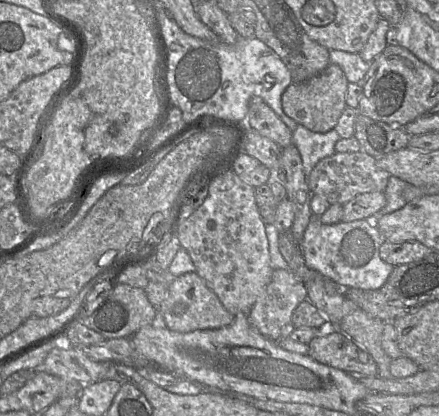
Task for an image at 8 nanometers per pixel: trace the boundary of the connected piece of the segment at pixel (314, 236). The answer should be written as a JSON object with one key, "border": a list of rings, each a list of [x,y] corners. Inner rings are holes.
{"border":[[[319,217],[311,219],[301,242],[307,267],[343,287],[363,290],[382,287],[395,266],[384,262],[379,255],[379,249],[385,241],[376,225],[366,219],[327,225]]]}

